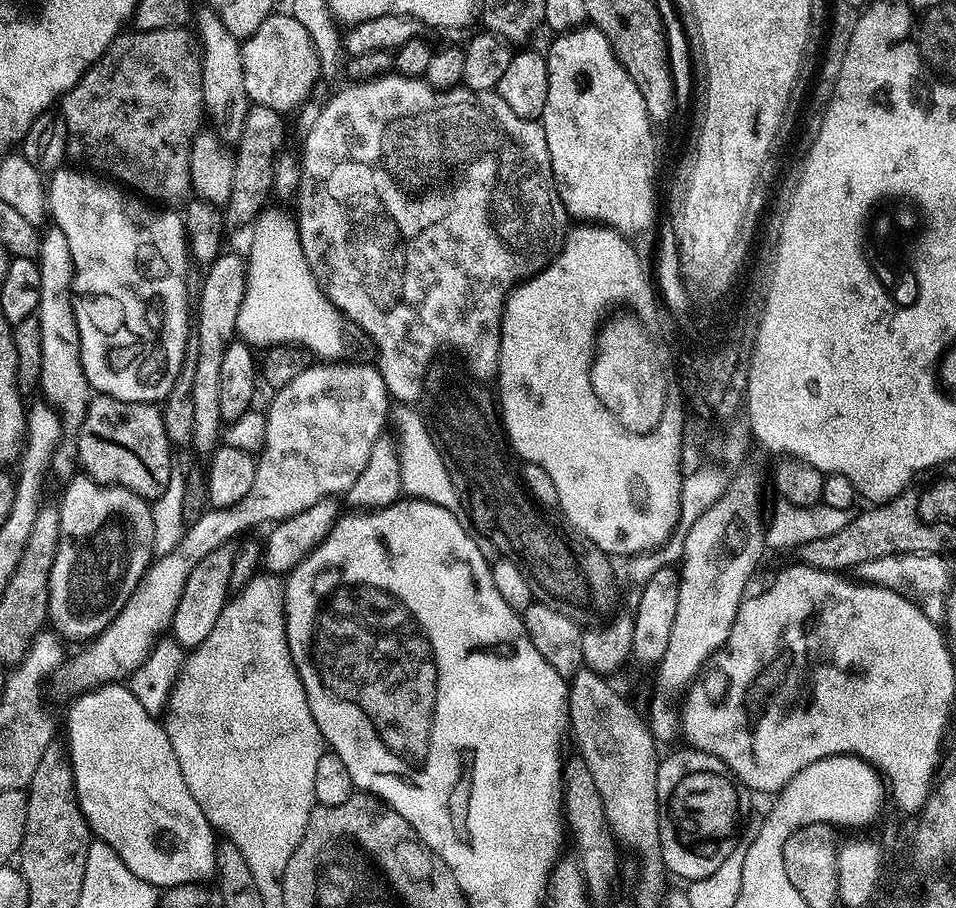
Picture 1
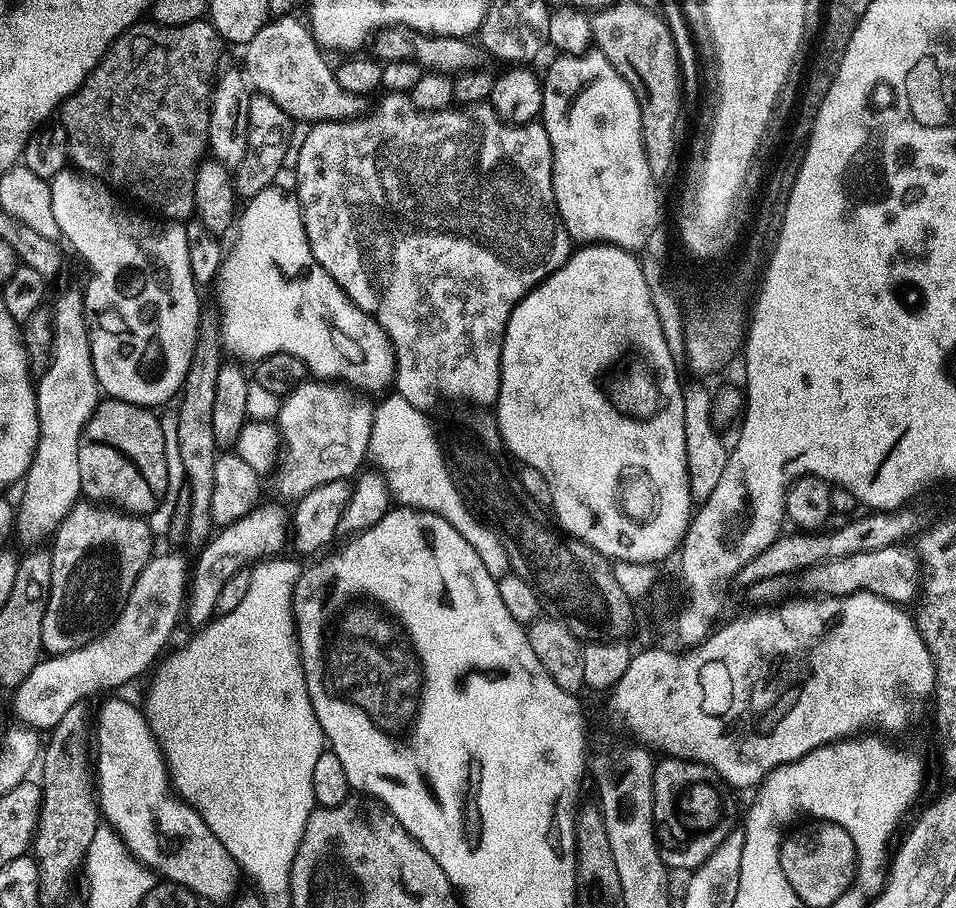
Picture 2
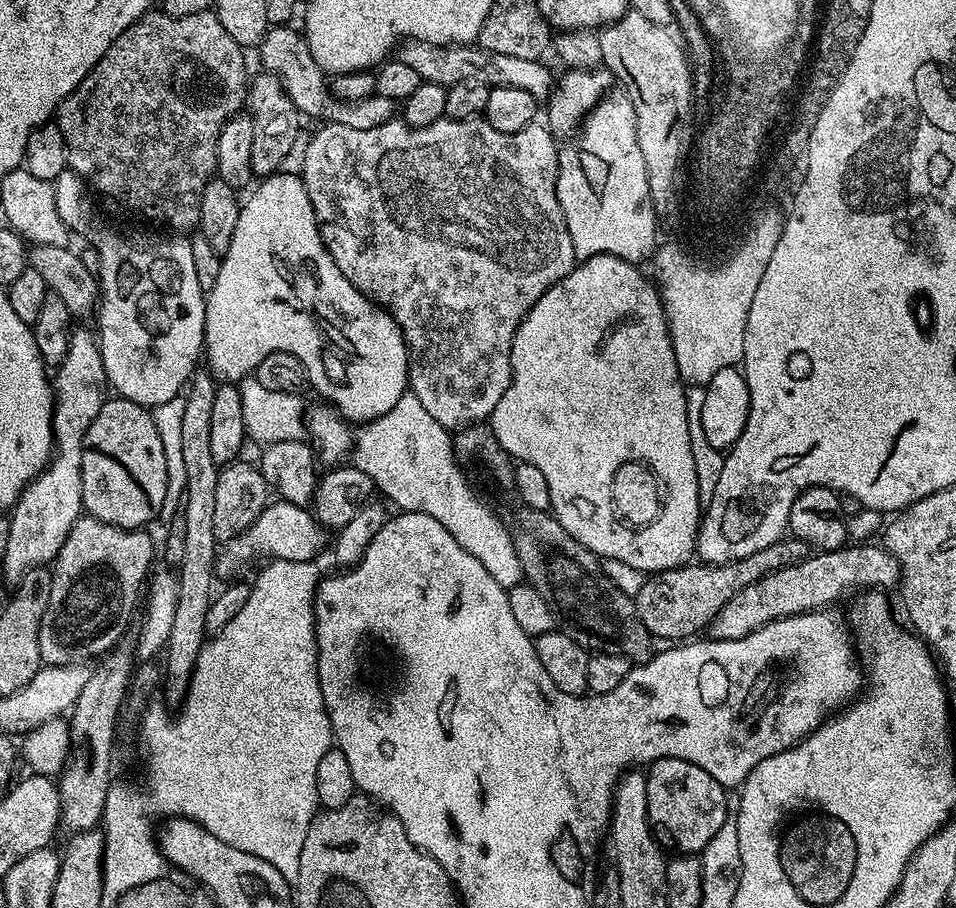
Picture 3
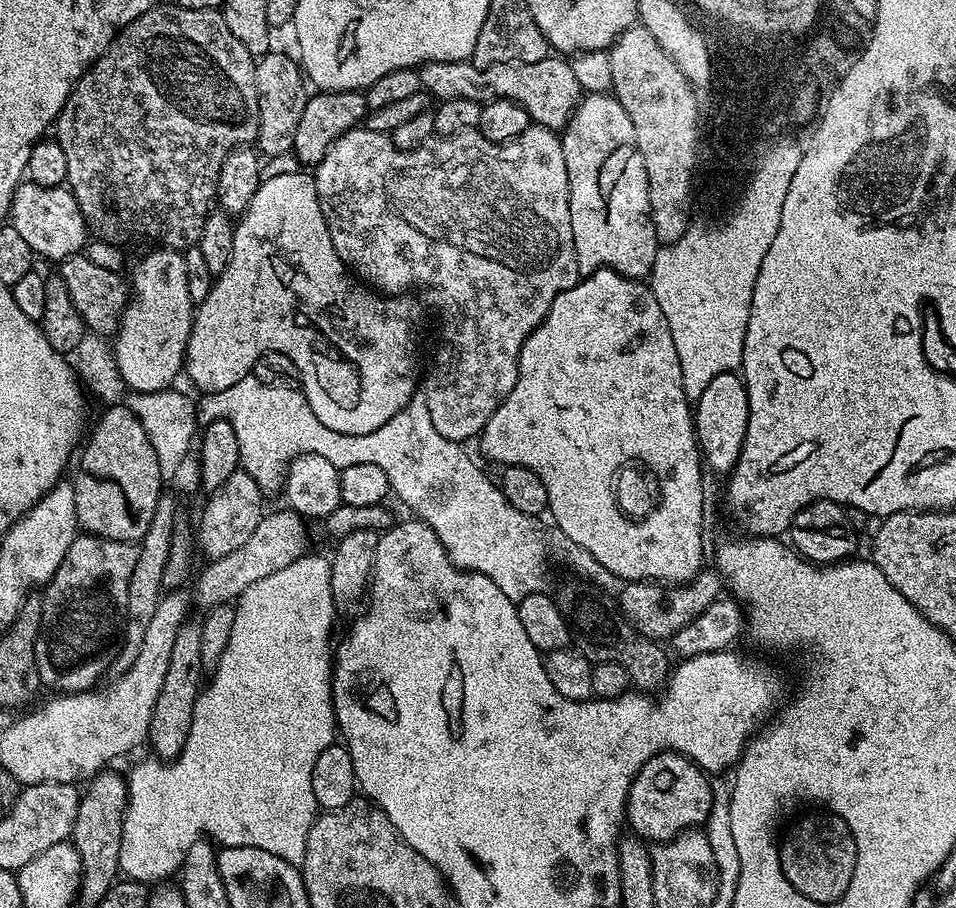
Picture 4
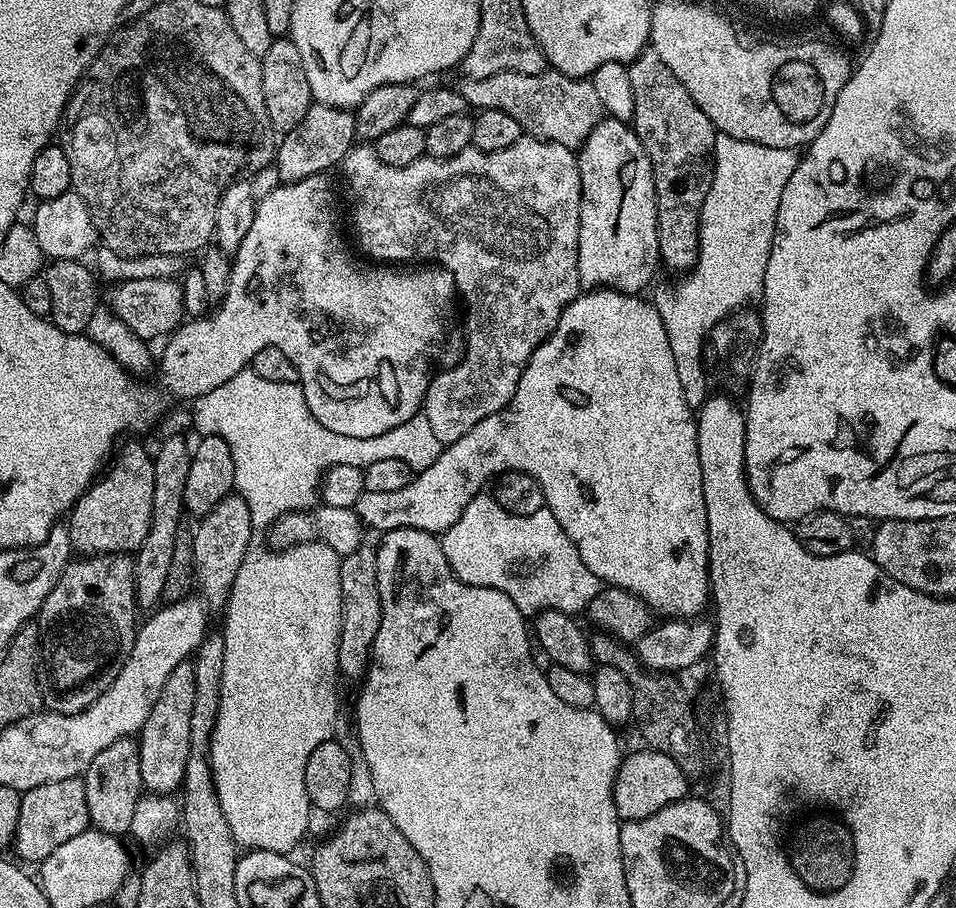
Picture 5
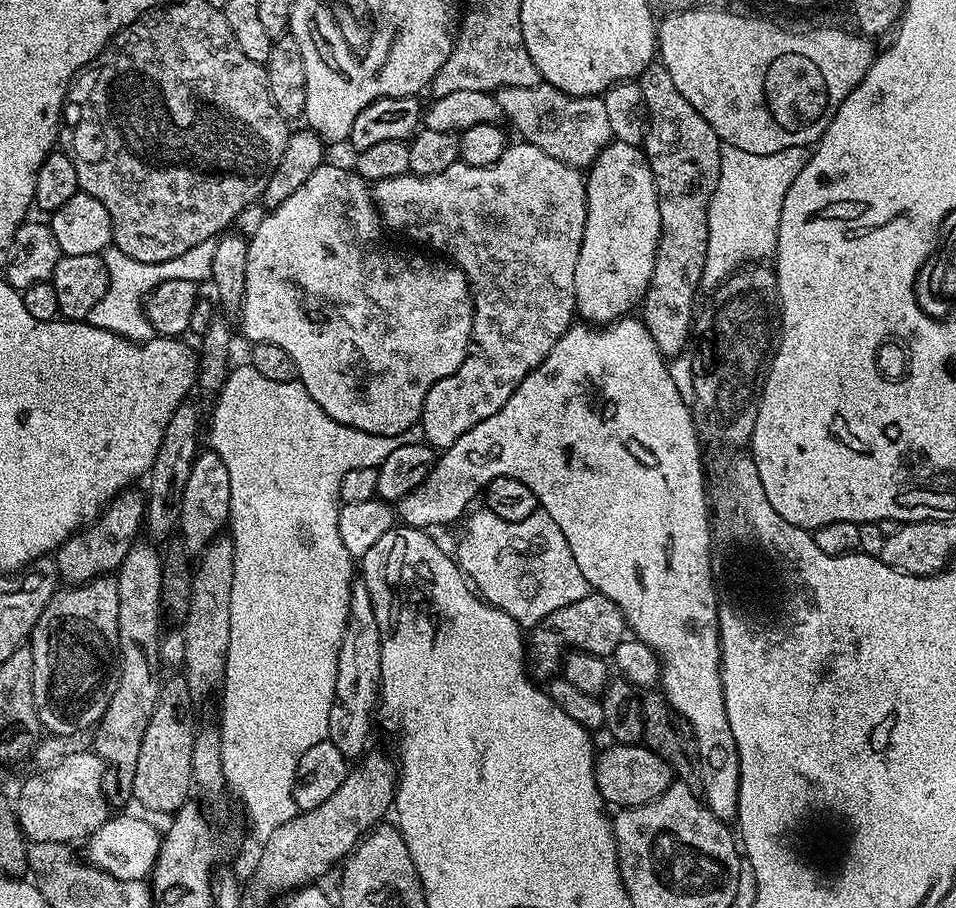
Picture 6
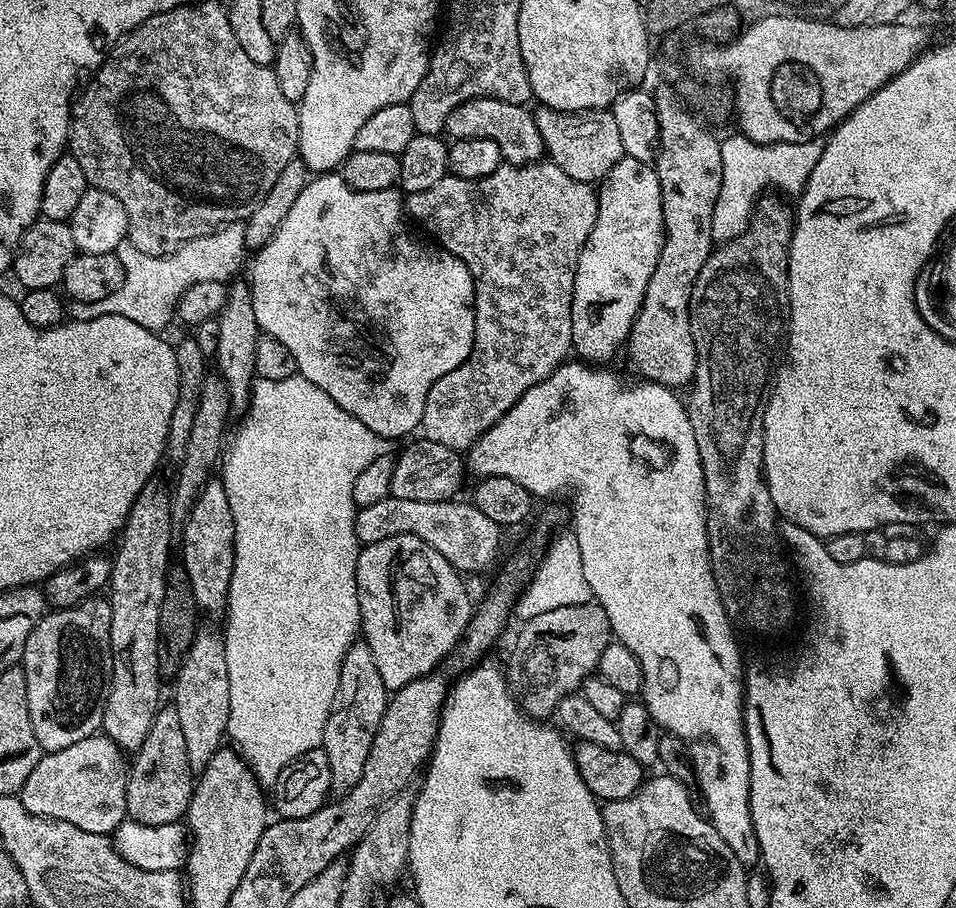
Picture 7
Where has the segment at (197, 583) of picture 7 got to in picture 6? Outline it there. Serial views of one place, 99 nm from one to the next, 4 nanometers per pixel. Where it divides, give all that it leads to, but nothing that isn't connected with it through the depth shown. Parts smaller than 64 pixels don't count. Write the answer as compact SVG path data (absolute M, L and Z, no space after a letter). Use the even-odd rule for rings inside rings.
M201 451L192 464L190 478L186 478L186 490L182 490L182 510L178 525L179 539L189 553L199 554L229 527L229 514L230 473L226 471L222 458L218 458L216 452Z

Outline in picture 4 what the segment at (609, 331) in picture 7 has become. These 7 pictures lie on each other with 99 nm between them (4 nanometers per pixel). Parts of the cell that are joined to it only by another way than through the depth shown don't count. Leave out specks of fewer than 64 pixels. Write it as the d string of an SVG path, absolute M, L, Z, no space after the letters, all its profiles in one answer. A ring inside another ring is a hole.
M588 94L580 101L568 127L563 129L562 154L566 158L568 197L570 198L570 230L574 230L574 250L581 277L590 276L600 268L609 268L631 280L647 277L654 266L658 241L654 234L654 222L646 214L650 206L650 190L646 178L646 166L634 138L634 126L630 114L612 94Z

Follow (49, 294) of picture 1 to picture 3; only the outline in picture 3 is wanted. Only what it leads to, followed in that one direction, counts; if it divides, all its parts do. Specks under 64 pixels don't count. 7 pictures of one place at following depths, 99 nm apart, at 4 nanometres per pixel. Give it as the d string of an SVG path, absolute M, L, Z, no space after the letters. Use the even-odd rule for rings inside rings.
M80 326L73 327L68 338L68 353L66 358L55 369L54 399L52 402L52 439L54 451L40 475L35 476L24 487L24 493L16 499L7 517L8 537L6 538L6 554L2 557L4 564L4 576L9 582L15 582L23 578L30 570L51 565L56 556L62 550L62 542L70 534L77 520L82 515L84 503L82 502L82 454L84 453L84 435L94 422L98 410L103 406L106 393L106 381L104 379L104 367L102 366L102 354L97 337L92 336L86 329Z

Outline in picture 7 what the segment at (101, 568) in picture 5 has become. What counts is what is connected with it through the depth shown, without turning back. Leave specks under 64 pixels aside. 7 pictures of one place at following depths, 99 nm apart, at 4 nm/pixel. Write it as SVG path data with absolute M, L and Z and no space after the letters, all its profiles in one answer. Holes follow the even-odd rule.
M93 598L84 600L78 606L70 606L69 608L57 608L49 611L37 624L34 630L30 630L30 638L26 638L26 646L22 657L22 667L26 674L26 702L30 706L30 726L34 726L34 738L38 738L41 749L45 753L57 752L58 750L66 750L70 746L74 746L74 742L82 742L82 738L87 736L95 736L102 728L102 714L106 706L106 698L108 697L108 687L112 681L112 647L110 646L110 614L112 613L112 605L107 599Z

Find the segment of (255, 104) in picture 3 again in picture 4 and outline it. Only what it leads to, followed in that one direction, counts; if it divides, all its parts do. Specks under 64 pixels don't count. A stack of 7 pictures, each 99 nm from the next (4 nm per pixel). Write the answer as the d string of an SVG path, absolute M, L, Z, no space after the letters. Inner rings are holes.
M269 50L256 60L256 89L258 90L258 134L255 147L265 157L286 155L294 146L294 130L302 118L302 110L310 95L304 89L306 77L297 61L284 52Z

